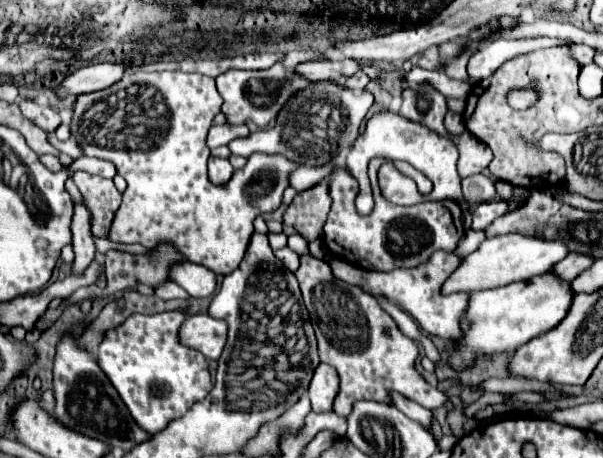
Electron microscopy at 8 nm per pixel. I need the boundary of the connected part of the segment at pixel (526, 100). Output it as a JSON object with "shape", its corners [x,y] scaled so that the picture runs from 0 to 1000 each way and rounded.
{"shape":[[[882,194],[849,199],[842,207],[842,221],[846,221],[846,234],[852,234],[852,238],[876,238],[889,221],[889,203]]]}

